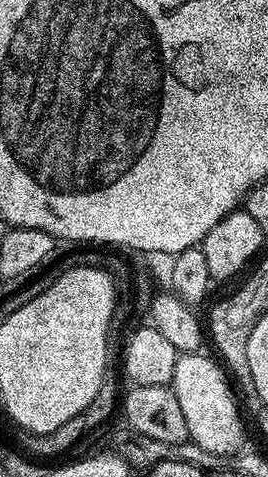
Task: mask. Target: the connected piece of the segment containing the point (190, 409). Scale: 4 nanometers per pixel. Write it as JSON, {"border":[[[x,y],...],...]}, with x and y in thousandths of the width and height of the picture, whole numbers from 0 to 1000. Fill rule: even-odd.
{"border":[[[750,738],[664,744],[638,811],[653,834],[668,834],[683,878],[698,883],[705,922],[772,943],[791,956],[869,960],[903,945],[914,889],[899,883],[899,864],[884,857],[881,834],[869,832],[873,807],[843,774],[795,746],[799,757],[765,744]]]}

